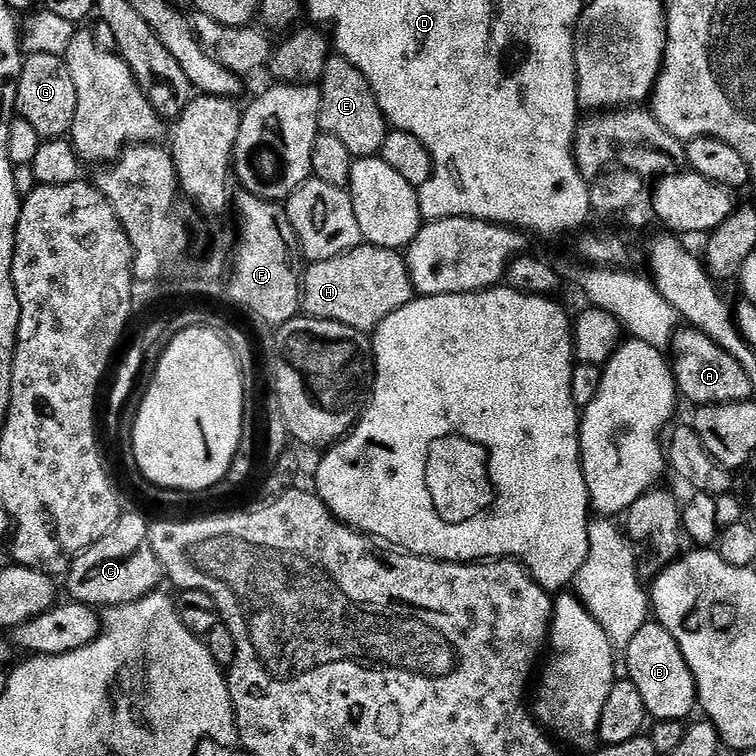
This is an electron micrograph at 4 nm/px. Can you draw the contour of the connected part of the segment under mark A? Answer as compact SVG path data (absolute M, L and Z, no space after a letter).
M680 326L672 335L670 349L672 374L681 397L684 396L692 406L701 404L733 404L753 399L754 390L746 370L722 346L715 344L709 336L691 326Z

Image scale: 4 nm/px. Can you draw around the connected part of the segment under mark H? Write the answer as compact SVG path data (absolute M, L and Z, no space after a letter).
M362 242L357 248L351 248L334 258L311 261L302 272L303 315L342 322L365 334L375 333L376 327L386 318L390 318L394 310L402 310L402 306L406 306L413 298L414 289L408 261L395 248L375 248L373 244Z

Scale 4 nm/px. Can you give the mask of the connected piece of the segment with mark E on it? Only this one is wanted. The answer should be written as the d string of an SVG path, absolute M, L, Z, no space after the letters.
M329 55L324 67L324 77L318 81L318 87L320 90L320 132L334 134L334 138L340 139L354 158L372 158L380 153L382 142L386 142L388 137L390 125L370 90L370 82L366 82L366 78L359 70L344 56Z

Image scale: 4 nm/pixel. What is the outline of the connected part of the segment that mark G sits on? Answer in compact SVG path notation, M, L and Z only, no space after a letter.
M34 54L27 57L20 65L20 78L16 81L16 107L19 119L30 122L34 130L38 130L41 141L58 140L67 137L72 131L74 110L78 110L78 94L74 91L74 78L70 78L70 70L63 56L54 54Z

